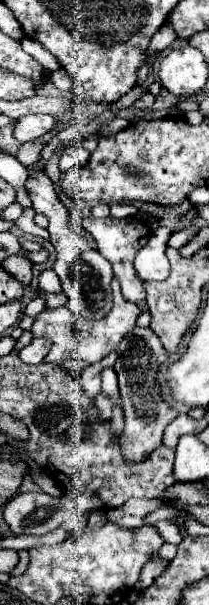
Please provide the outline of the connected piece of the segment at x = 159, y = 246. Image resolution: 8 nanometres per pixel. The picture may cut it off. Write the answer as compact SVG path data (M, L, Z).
M158 227L148 243L138 251L134 267L144 281L162 281L170 275L170 263L166 257L166 241L172 235L170 227Z

